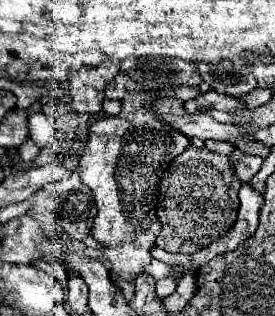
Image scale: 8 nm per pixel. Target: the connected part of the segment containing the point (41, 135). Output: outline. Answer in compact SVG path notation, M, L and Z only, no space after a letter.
M43 111L29 113L29 137L37 141L39 147L47 147L55 133L55 125L45 117Z

